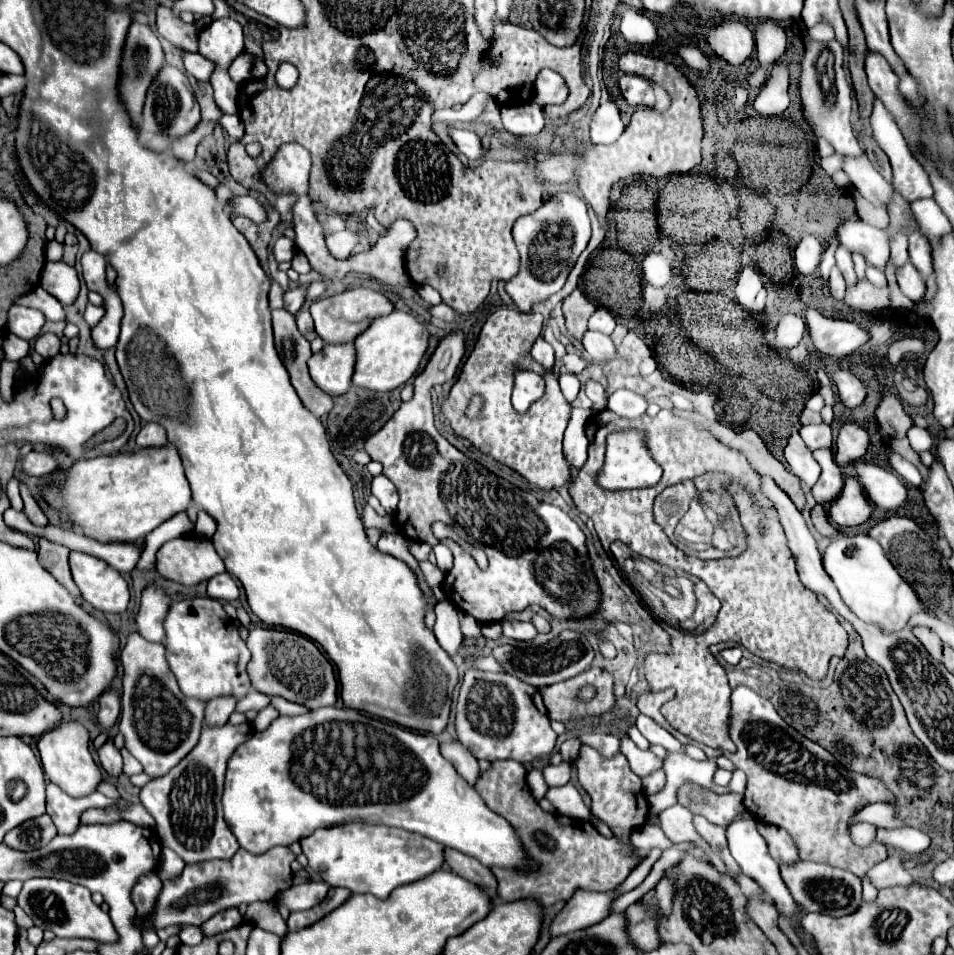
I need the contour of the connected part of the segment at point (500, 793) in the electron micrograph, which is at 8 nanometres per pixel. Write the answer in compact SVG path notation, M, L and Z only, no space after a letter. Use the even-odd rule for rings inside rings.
M515 760L493 762L487 772L481 772L475 782L475 790L493 812L503 816L513 826L523 848L539 864L535 872L491 868L497 878L497 896L501 902L537 898L543 906L551 906L559 900L567 902L575 890L605 892L609 888L617 888L647 856L647 852L639 848L635 848L635 852L629 850L615 836L601 836L587 820L573 820L561 814L545 812L527 786L527 770Z

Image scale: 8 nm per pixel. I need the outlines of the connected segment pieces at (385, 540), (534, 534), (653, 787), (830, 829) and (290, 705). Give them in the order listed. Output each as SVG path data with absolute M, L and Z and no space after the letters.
M383 532L381 538L379 538L377 548L379 548L381 552L391 554L391 556L403 560L405 564L409 564L409 568L411 568L411 570L417 574L417 578L419 578L421 590L423 590L423 592L429 592L429 586L427 586L427 582L425 582L425 578L423 578L423 574L421 574L421 570L419 570L419 564L417 564L417 560L411 556L411 552L409 552L409 548L407 548L407 540L405 540L401 534Z
M453 332L443 338L427 362L425 370L415 378L415 394L409 402L403 402L399 410L391 416L391 420L373 436L365 440L365 452L383 462L383 474L397 486L399 492L399 508L397 508L397 528L407 538L415 542L427 542L435 546L439 540L431 532L433 522L455 526L455 532L461 538L473 538L473 544L485 550L489 558L489 568L485 572L467 572L467 582L443 582L445 596L465 614L473 616L477 622L499 622L511 612L521 612L529 604L539 604L545 608L551 618L563 620L583 620L599 610L601 590L587 554L585 534L583 530L565 514L561 508L545 502L537 502L535 496L525 490L513 486L511 482L491 474L479 462L471 462L463 452L459 452L453 444L449 444L433 424L433 408L431 408L431 388L435 384L449 382L463 358L465 338L461 332Z
M655 770L653 774L643 778L643 788L647 794L657 794L659 790L663 790L665 786L665 772L663 770Z
M737 686L731 694L729 736L737 752L727 754L727 758L747 774L745 808L761 822L785 828L797 844L801 860L825 862L865 876L869 868L887 858L883 844L873 842L869 848L859 848L849 836L849 820L863 806L893 802L893 794L883 788L881 780L849 772L837 764L825 748L805 740L805 736L785 724L767 698L747 686Z
M279 696L273 698L271 706L275 706L279 710L279 714L285 714L285 716L299 716L299 714L307 714L309 712L309 708L305 708L301 704L295 704L295 702L289 702L285 698L279 698Z

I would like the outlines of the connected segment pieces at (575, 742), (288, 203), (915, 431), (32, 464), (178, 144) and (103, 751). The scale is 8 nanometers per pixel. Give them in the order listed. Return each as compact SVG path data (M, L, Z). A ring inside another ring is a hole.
M577 738L568 739L560 747L560 753L565 762L574 762L579 754L582 743Z
M294 193L275 194L274 208L281 214L281 222L291 222L291 206L295 204L297 197Z
M913 426L909 432L907 432L907 438L911 442L911 448L915 452L935 452L937 450L937 438L929 432L929 430L923 430L919 426Z
M29 452L23 458L23 472L29 476L45 476L57 470L57 456L55 452Z
M201 120L189 134L175 138L175 140L173 140L173 146L171 146L173 156L177 156L177 158L181 158L183 162L191 164L191 162L193 162L193 156L195 156L197 144L199 144L205 136L209 136L209 134L213 132L213 126L215 126L215 122Z
M109 738L99 750L99 762L103 766L103 770L111 776L121 776L121 768L123 768L123 762L121 762L121 754L119 750L113 746L113 740Z

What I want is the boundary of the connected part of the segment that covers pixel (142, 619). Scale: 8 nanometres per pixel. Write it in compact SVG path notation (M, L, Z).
M149 586L143 592L141 598L141 608L135 616L135 624L137 624L137 632L149 640L149 642L163 642L165 630L163 630L163 620L165 620L165 612L169 610L169 596L165 596L159 588Z

